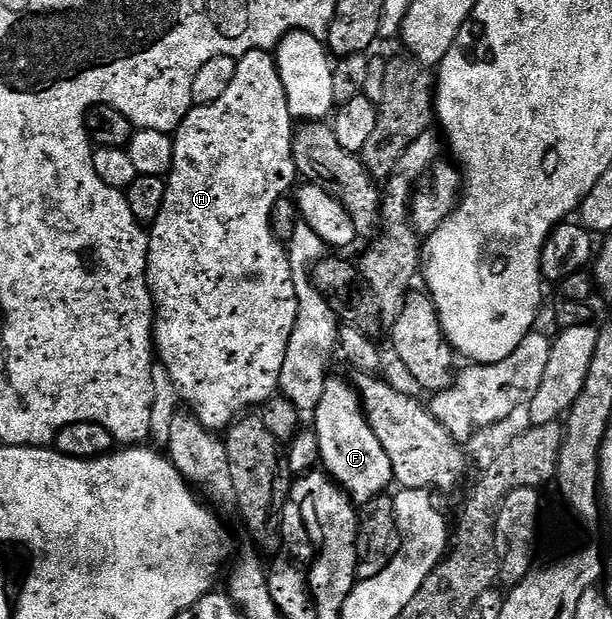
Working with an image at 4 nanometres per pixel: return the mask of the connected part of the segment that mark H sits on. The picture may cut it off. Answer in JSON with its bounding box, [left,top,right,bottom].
[148,51,298,432]

